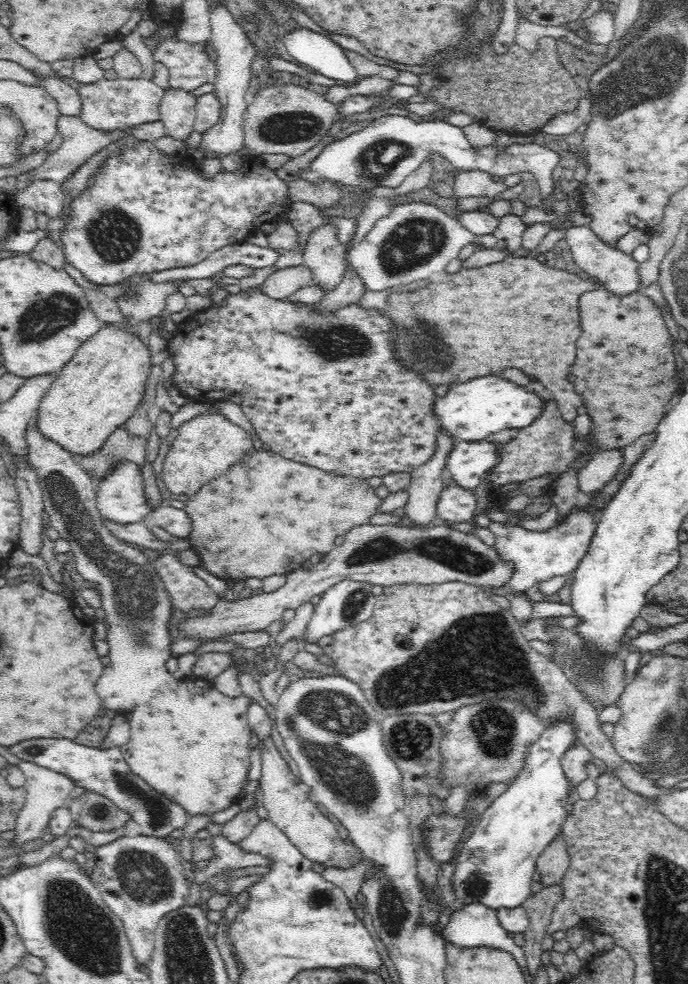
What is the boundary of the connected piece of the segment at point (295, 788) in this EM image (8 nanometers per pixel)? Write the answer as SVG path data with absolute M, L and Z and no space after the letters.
M258 736L258 756L260 756L260 778L256 792L257 808L263 818L272 823L286 835L297 852L304 858L318 863L321 868L348 868L362 862L362 852L348 840L346 836L338 833L337 825L332 823L325 811L312 800L309 789L302 782L293 780L293 775L288 772L288 764L284 760L276 760L278 748L274 742L266 736Z

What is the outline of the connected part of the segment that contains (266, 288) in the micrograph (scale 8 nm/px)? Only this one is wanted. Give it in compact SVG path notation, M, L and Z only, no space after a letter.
M300 264L274 270L255 288L270 298L287 299L290 294L306 286L311 286L309 270Z

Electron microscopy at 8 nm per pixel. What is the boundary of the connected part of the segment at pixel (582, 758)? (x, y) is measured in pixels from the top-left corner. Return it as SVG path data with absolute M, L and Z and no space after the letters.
M576 743L575 746L569 748L560 758L562 769L568 778L570 778L570 794L568 803L575 804L576 800L580 800L578 787L589 778L586 767L587 764L594 759L592 753L583 743Z

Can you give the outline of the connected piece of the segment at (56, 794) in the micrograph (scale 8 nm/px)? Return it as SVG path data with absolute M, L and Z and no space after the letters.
M20 760L16 764L16 768L22 772L24 776L24 784L22 784L22 790L24 790L24 804L22 808L16 812L16 827L15 836L16 842L22 844L22 842L28 842L28 840L40 839L48 840L48 824L50 818L54 813L54 810L58 808L66 808L70 804L70 794L73 790L76 790L76 782L74 782L68 775L54 771L50 767L43 767L34 764L30 761Z

